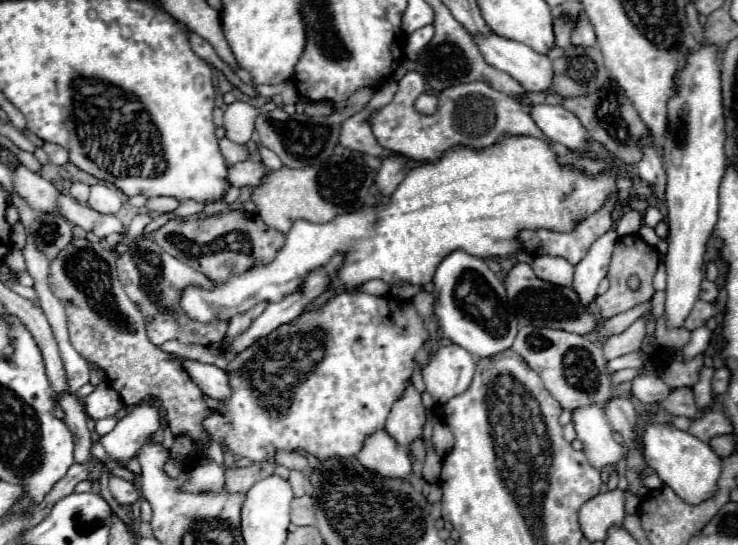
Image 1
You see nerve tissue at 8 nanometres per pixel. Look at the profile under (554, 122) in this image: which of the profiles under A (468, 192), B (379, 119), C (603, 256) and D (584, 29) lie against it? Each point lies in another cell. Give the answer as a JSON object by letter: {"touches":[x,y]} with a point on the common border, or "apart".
{"A":{"touches":[584,147]},"B":{"touches":[534,122]},"C":"apart","D":"apart"}

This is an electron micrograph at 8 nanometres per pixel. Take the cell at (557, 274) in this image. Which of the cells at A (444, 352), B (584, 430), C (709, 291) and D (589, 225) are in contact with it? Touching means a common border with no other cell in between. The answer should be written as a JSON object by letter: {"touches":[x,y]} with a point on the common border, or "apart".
{"A":"apart","B":"apart","C":"apart","D":{"touches":[556,256]}}

